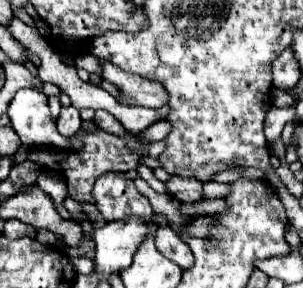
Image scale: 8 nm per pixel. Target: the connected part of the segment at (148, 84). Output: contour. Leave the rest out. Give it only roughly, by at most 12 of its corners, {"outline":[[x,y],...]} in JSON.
{"outline":[[102,61],[104,79],[122,89],[120,103],[168,103],[158,81]]}

